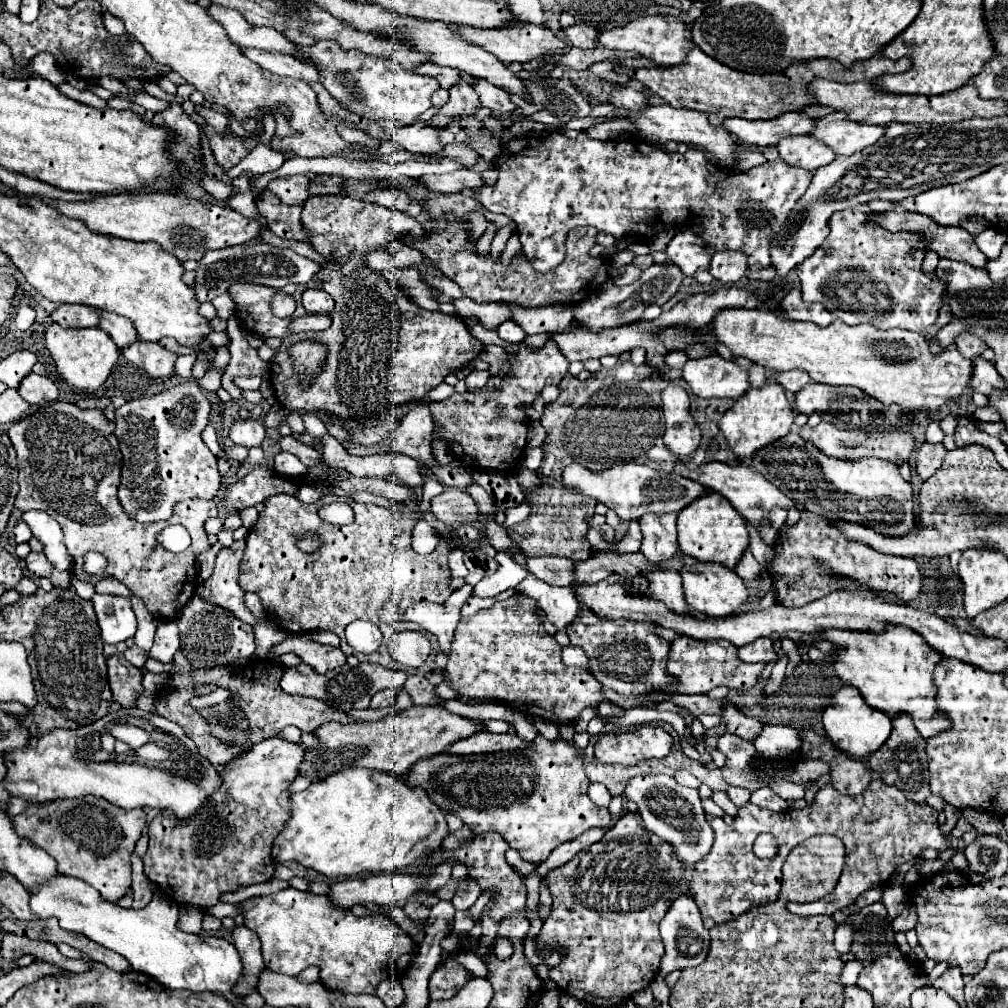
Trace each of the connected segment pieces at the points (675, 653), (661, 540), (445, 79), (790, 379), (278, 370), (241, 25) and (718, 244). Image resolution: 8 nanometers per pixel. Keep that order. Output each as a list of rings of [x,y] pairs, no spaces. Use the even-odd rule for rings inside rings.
[[[678,637],[672,641],[672,649],[670,649],[670,659],[666,665],[666,673],[670,673],[670,677],[676,679],[676,687],[664,687],[664,689],[656,689],[644,697],[636,697],[642,701],[650,701],[654,705],[664,703],[668,699],[668,693],[684,693],[684,695],[692,695],[692,693],[708,693],[712,687],[724,685],[728,689],[750,689],[758,683],[758,677],[764,671],[764,663],[756,663],[756,665],[746,665],[744,661],[738,659],[738,647],[732,645],[726,639],[718,639],[718,641],[690,641],[690,637]]]
[[[646,513],[640,517],[640,529],[644,535],[640,551],[650,563],[660,565],[678,553],[676,513],[666,515]]]
[[[426,63],[426,65],[420,65],[418,69],[414,69],[416,73],[422,73],[422,75],[430,75],[434,79],[440,81],[440,87],[442,89],[450,89],[452,85],[456,85],[460,81],[460,73],[452,67],[440,67],[440,65],[434,65],[434,63]]]
[[[796,369],[796,371],[784,371],[784,373],[776,373],[774,381],[776,381],[776,383],[780,383],[780,385],[782,385],[786,391],[796,393],[798,389],[802,389],[802,387],[806,387],[806,385],[810,383],[810,377],[808,377],[806,373],[802,373],[800,369]]]
[[[324,195],[308,197],[302,211],[302,223],[304,229],[312,235],[310,245],[328,259],[328,263],[318,275],[312,277],[310,283],[286,285],[282,289],[238,283],[228,289],[228,295],[236,303],[236,315],[244,323],[246,331],[260,335],[262,339],[282,339],[280,351],[270,359],[270,379],[276,397],[284,407],[298,413],[322,409],[344,419],[354,419],[358,423],[376,421],[392,405],[406,405],[410,399],[426,397],[428,391],[440,385],[448,373],[458,371],[462,365],[476,359],[484,349],[484,345],[470,335],[466,323],[458,315],[420,309],[408,297],[404,297],[404,293],[390,289],[390,285],[386,285],[384,289],[380,289],[380,285],[378,289],[366,285],[366,279],[378,277],[378,273],[368,269],[362,257],[374,249],[388,245],[402,231],[410,231],[412,237],[422,237],[424,229],[414,217],[352,197]],[[306,289],[322,289],[334,299],[336,307],[330,313],[332,325],[326,331],[292,335],[288,333],[290,321],[306,315],[306,309],[302,305],[302,293]],[[278,291],[290,293],[298,303],[294,315],[288,319],[278,319],[272,313],[270,303],[274,293]],[[304,339],[316,339],[328,345],[328,363],[314,385],[306,391],[300,389],[298,375],[294,373],[288,355],[288,347]]]
[[[210,5],[208,11],[210,11],[210,17],[214,17],[226,29],[226,33],[234,45],[254,47],[254,49],[262,49],[262,51],[270,51],[270,53],[286,53],[286,55],[292,55],[292,57],[304,61],[304,57],[298,53],[296,45],[292,41],[288,41],[276,29],[252,27],[250,23],[246,23],[246,19],[238,11],[226,9],[220,5]]]
[[[562,133],[514,139],[506,143],[494,163],[494,169],[498,171],[498,181],[492,187],[474,189],[474,199],[490,213],[504,213],[518,225],[522,251],[538,271],[550,271],[562,263],[566,233],[574,227],[592,225],[604,233],[612,233],[618,239],[622,233],[644,233],[646,229],[652,231],[652,237],[656,237],[660,231],[686,227],[686,223],[694,233],[706,237],[708,249],[712,253],[738,249],[748,255],[750,271],[766,269],[770,267],[770,241],[774,233],[780,231],[786,217],[790,215],[790,209],[802,197],[812,179],[810,171],[790,167],[780,157],[776,161],[766,161],[764,165],[746,173],[734,173],[722,167],[714,167],[696,149],[688,149],[686,155],[668,155],[660,147],[642,139],[596,141],[586,133],[580,133],[574,139]]]

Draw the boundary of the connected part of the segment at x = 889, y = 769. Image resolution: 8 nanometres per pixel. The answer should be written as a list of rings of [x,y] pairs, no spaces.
[[[902,715],[902,717],[894,717],[892,719],[892,733],[888,737],[888,741],[870,755],[868,763],[870,769],[874,773],[880,775],[882,781],[886,781],[886,785],[894,785],[898,789],[902,789],[902,793],[906,795],[906,799],[912,801],[924,801],[930,795],[930,787],[928,787],[928,761],[926,761],[926,741],[918,735],[914,721],[910,715]]]

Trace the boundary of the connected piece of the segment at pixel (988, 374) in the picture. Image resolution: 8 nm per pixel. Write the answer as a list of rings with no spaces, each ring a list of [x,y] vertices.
[[[982,357],[974,359],[974,381],[970,385],[974,391],[984,395],[992,395],[992,389],[998,389],[998,391],[1006,389],[1006,383],[1002,381],[1002,377],[998,377],[998,371],[994,369],[994,365],[990,361],[984,361]]]

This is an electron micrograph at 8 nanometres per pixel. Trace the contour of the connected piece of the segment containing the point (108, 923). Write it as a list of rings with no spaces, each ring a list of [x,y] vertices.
[[[56,875],[50,881],[28,889],[28,893],[30,907],[38,919],[56,917],[63,929],[100,941],[106,949],[126,957],[134,971],[154,977],[166,989],[226,993],[242,977],[242,961],[234,945],[218,937],[180,931],[176,927],[178,907],[170,901],[170,897],[158,891],[144,909],[122,909],[118,903],[102,899],[92,885],[68,875]]]

